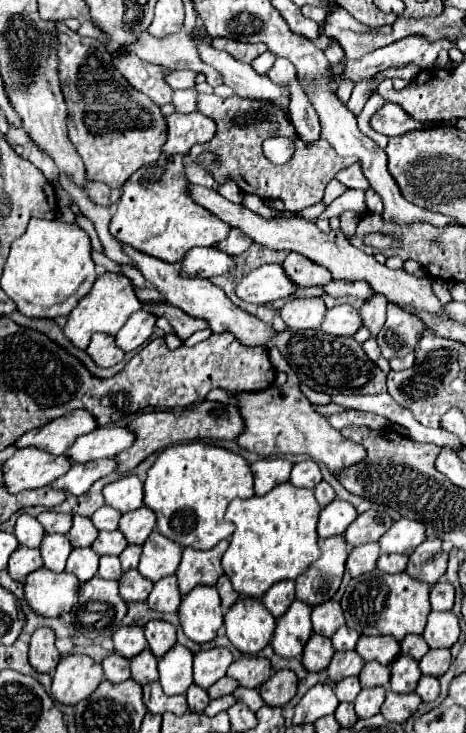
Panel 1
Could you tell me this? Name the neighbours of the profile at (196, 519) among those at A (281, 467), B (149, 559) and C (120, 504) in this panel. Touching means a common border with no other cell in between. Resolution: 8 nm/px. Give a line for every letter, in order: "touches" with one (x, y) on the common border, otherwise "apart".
A: touches (252, 478)
B: touches (168, 538)
C: touches (143, 491)

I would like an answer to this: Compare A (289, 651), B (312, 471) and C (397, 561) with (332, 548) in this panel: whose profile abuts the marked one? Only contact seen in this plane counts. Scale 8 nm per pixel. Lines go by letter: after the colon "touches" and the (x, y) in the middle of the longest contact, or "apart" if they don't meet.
A: touches (304, 602)
B: apart
C: apart

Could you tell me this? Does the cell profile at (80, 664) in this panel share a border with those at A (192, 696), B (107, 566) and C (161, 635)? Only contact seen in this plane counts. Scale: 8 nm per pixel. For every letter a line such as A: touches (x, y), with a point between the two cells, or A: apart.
A: apart
B: apart
C: apart

